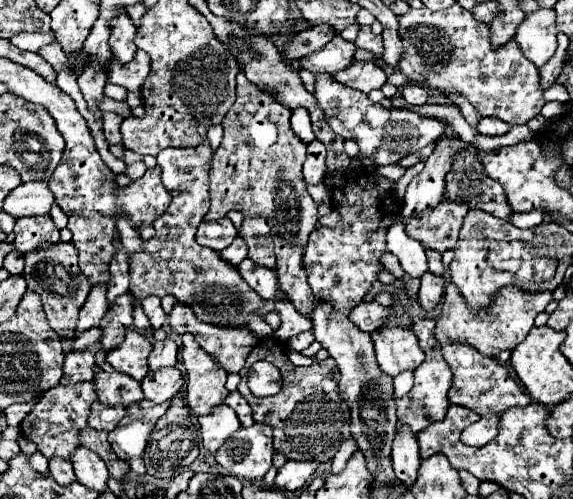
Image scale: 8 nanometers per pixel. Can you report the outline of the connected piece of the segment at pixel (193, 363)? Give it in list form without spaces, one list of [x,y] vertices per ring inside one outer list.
[[[188,333],[182,335],[182,363],[184,363],[186,375],[188,375],[188,383],[186,383],[188,409],[194,415],[208,415],[208,411],[212,411],[214,407],[224,403],[224,399],[228,395],[228,389],[224,387],[226,385],[226,371]]]

